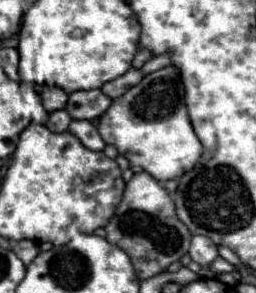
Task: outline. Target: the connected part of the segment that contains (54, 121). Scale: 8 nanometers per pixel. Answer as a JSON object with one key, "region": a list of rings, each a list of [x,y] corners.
{"region":[[[55,110],[53,114],[49,114],[49,120],[47,120],[47,128],[51,132],[65,132],[71,124],[71,118],[65,110]]]}

